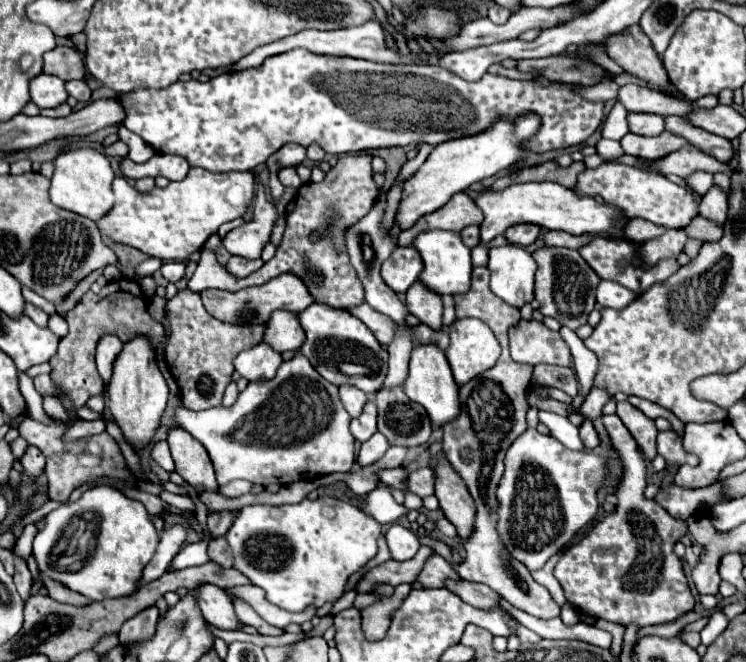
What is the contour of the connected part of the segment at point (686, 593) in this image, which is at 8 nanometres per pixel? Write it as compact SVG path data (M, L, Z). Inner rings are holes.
M612 414L602 416L602 422L624 462L624 478L616 492L618 510L602 518L588 536L572 544L560 556L554 576L562 584L566 600L596 618L620 624L636 622L640 626L674 622L696 606L696 598L684 576L682 560L674 554L674 544L688 532L688 526L666 514L666 510L654 500L644 498L644 458L622 420Z

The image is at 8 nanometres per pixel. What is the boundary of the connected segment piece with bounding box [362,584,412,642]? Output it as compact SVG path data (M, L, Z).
M400 584L394 588L394 594L386 600L380 600L376 604L370 604L362 610L362 632L366 640L376 642L382 640L390 628L390 620L394 612L402 606L404 598L410 594L410 584Z

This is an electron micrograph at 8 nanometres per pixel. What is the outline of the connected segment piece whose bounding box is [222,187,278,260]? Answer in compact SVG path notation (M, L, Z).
M260 187L255 195L254 216L250 222L244 222L240 228L234 228L226 234L222 240L224 248L232 256L242 258L260 258L262 248L270 242L272 226L274 226L278 214L274 204L267 199L263 187Z

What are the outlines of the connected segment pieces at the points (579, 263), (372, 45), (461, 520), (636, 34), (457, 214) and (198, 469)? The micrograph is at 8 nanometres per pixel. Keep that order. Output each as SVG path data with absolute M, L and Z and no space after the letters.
M540 248L534 254L538 264L536 270L536 300L538 310L544 316L556 318L562 326L570 330L578 330L582 324L588 322L588 314L596 306L596 286L600 284L600 276L586 264L586 260L568 248Z
M368 20L360 26L350 26L350 28L342 28L342 30L332 30L332 32L320 32L320 30L302 30L294 36L286 36L282 40L276 40L272 44L264 44L260 48L256 48L254 52L250 52L248 56L240 58L230 72L242 72L248 68L256 68L260 66L266 58L276 56L276 54L284 54L288 50L294 48L306 48L314 54L330 54L330 56L350 56L350 58L364 58L364 60L374 60L374 62L386 62L386 64L408 64L408 62L420 62L418 54L412 54L410 58L404 58L400 54L396 54L396 50L392 46L386 44L384 40L384 30L376 20Z
M446 458L438 460L434 474L436 474L434 494L440 500L440 508L444 516L456 526L458 536L466 540L472 534L472 526L474 526L474 516L476 516L474 500L468 494L464 480L452 470L452 464Z
M630 26L612 38L604 38L604 52L618 62L626 72L660 88L668 86L668 74L660 56L654 52L650 38L640 26Z
M458 192L458 194L454 194L454 196L448 200L448 204L444 204L442 208L438 208L438 210L432 212L432 214L422 216L410 230L400 232L398 244L400 244L400 246L410 246L412 240L414 240L420 232L426 232L426 230L440 228L440 230L460 232L462 228L466 228L466 226L470 226L470 224L480 226L482 220L484 220L484 214L482 214L482 210L476 206L476 202L474 202L466 192Z
M176 424L168 426L166 442L176 462L176 472L190 486L204 486L208 492L214 492L218 482L214 478L214 468L204 446Z

